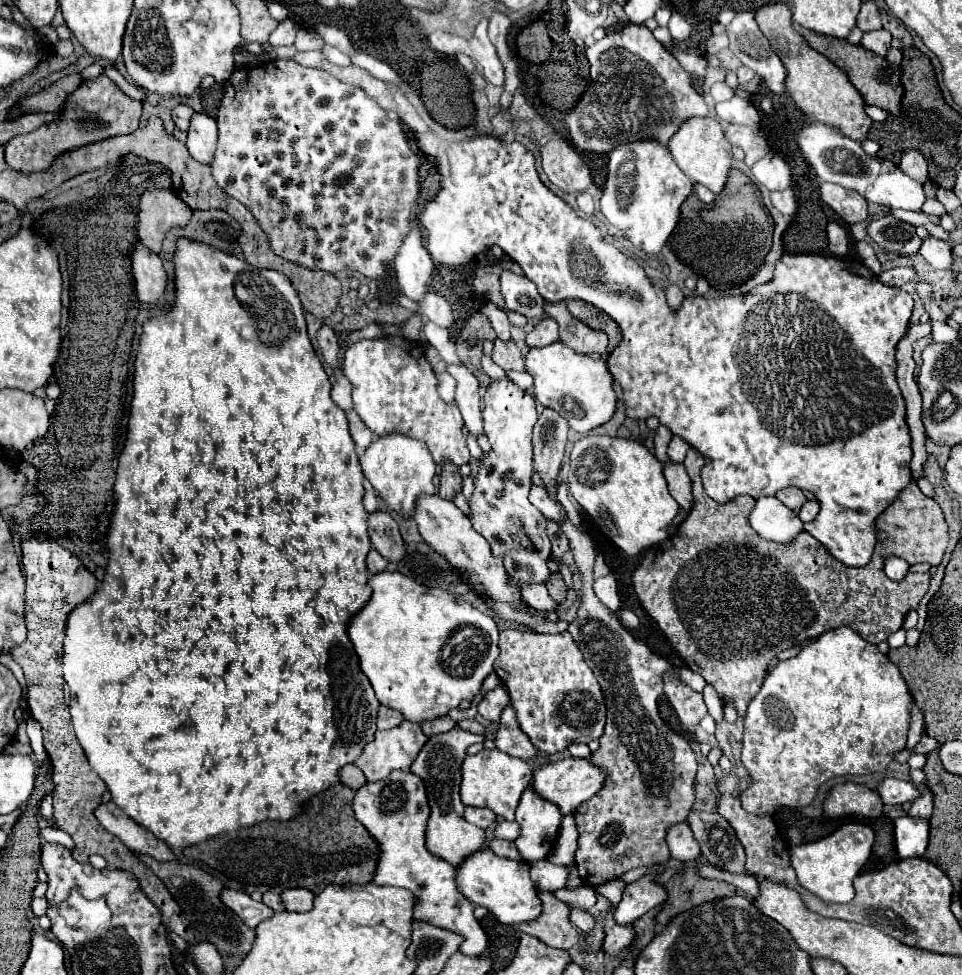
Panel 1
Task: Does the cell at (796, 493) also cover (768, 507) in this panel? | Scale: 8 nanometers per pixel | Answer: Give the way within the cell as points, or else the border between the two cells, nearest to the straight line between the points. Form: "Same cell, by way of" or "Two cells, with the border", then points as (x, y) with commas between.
Two cells, with the border (775, 496), (778, 500), (780, 500), (780, 502), (782, 502), (782, 504), (788, 506), (788, 508), (791, 508), (795, 511), (799, 511)

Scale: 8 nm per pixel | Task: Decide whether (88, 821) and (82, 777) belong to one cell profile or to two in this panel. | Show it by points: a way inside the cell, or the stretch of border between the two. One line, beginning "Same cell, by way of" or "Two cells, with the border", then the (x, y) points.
Same cell, by way of (84, 799)

